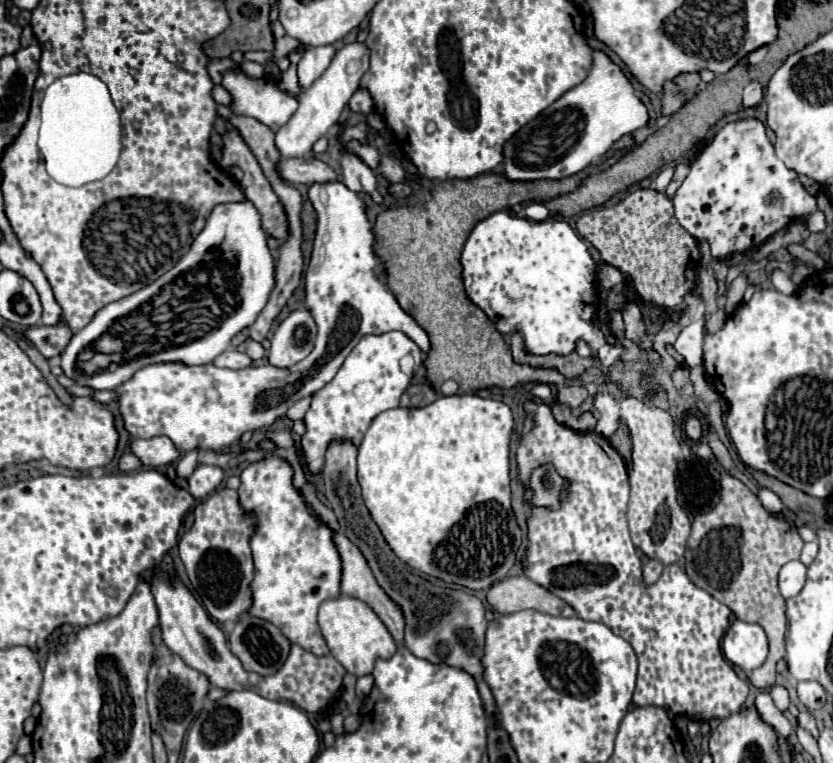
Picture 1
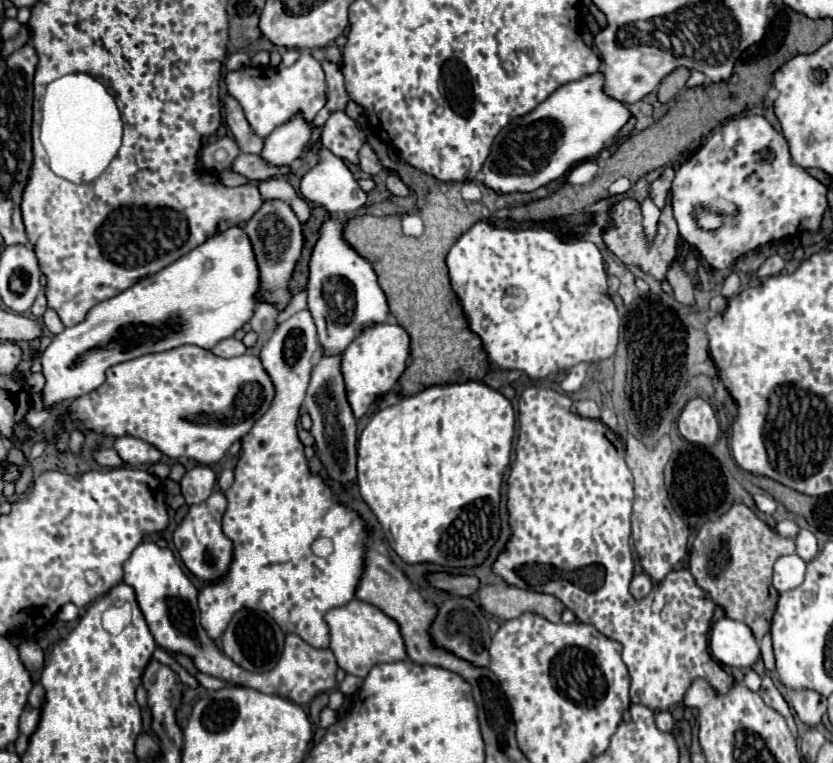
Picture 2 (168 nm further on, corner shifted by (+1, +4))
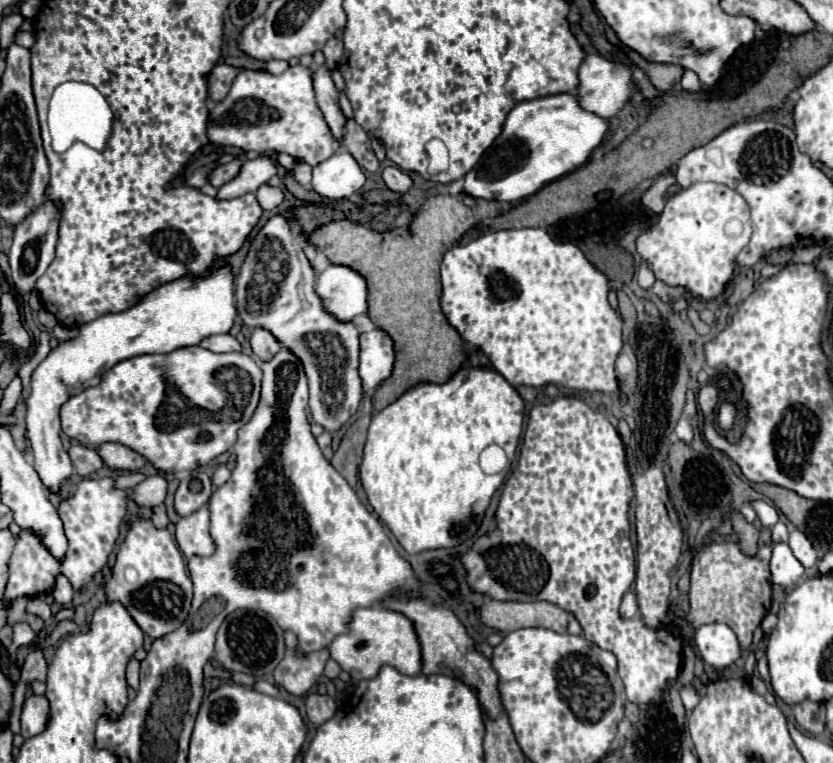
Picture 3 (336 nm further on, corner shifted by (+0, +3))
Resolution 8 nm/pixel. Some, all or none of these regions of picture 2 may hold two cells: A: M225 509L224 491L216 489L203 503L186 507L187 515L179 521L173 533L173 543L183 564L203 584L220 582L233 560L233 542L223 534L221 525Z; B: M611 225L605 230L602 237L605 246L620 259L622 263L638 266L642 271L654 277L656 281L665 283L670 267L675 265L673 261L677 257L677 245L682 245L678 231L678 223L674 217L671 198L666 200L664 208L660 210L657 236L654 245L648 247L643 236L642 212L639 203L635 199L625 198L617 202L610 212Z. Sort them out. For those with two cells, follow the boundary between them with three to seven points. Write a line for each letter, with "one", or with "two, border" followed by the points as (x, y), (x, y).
A: one
B: one

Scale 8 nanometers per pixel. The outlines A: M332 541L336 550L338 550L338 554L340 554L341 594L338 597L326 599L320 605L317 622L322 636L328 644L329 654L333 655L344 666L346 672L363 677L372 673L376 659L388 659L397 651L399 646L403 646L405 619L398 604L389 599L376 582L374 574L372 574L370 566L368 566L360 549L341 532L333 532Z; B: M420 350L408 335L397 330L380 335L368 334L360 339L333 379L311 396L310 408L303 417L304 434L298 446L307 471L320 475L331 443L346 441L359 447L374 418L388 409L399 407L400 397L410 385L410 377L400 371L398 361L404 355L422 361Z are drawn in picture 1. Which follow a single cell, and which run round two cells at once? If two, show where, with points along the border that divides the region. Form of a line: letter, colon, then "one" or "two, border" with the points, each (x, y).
A: two, border (341, 594), (348, 594), (362, 600), (386, 627), (398, 646)
B: one

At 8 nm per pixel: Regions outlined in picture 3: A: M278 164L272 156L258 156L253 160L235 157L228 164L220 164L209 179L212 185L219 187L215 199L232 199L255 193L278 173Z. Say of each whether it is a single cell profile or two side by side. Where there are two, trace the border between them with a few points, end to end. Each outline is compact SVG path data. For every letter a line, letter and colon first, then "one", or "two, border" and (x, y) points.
A: two, border (244, 159), (237, 174), (219, 187)

